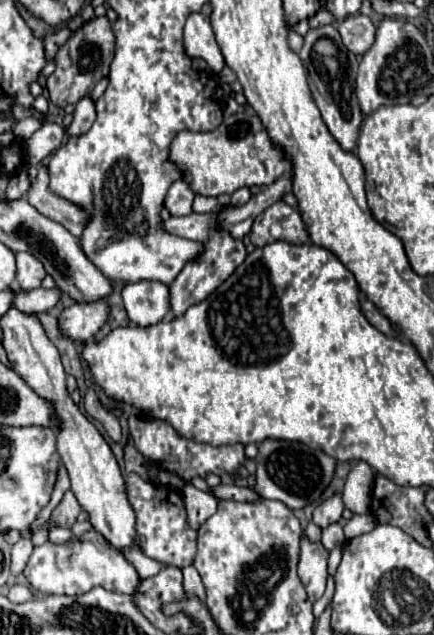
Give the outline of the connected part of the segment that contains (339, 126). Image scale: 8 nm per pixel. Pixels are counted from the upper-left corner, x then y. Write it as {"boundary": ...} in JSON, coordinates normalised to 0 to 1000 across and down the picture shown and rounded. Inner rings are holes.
{"boundary":[[[735,41],[717,44],[703,54],[703,69],[689,82],[689,91],[698,104],[707,107],[707,123],[712,123],[712,139],[717,139],[717,154],[730,164],[744,192],[753,195],[758,208],[772,214],[772,220],[804,239],[818,233],[827,198],[836,192],[832,173],[823,167],[823,151],[818,151],[818,120],[823,120],[823,88],[804,79],[795,79],[786,57],[772,41]]]}

